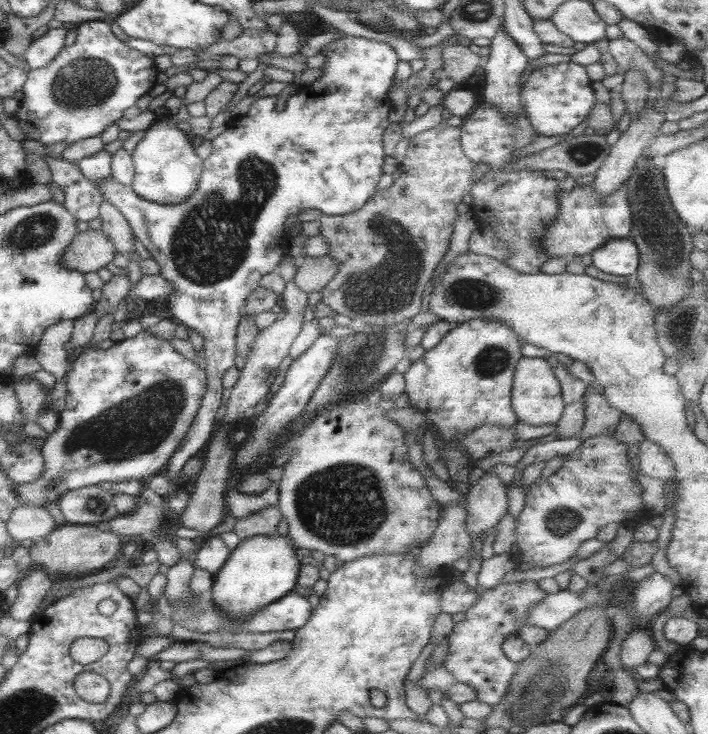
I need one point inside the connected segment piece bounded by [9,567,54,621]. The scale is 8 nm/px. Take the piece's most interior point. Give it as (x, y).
(33, 587)

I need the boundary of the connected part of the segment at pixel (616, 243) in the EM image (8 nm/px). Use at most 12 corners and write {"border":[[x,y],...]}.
{"border":[[633,237],[591,252],[592,266],[626,280],[639,265]]}

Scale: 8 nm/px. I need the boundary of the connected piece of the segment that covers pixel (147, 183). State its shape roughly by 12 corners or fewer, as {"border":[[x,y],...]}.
{"border":[[171,116],[131,152],[131,188],[171,205],[188,198],[203,161]]}

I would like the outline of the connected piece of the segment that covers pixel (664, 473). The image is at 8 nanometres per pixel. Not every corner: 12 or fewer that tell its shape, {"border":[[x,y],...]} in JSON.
{"border":[[650,440],[640,444],[640,473],[668,481],[672,459]]}

